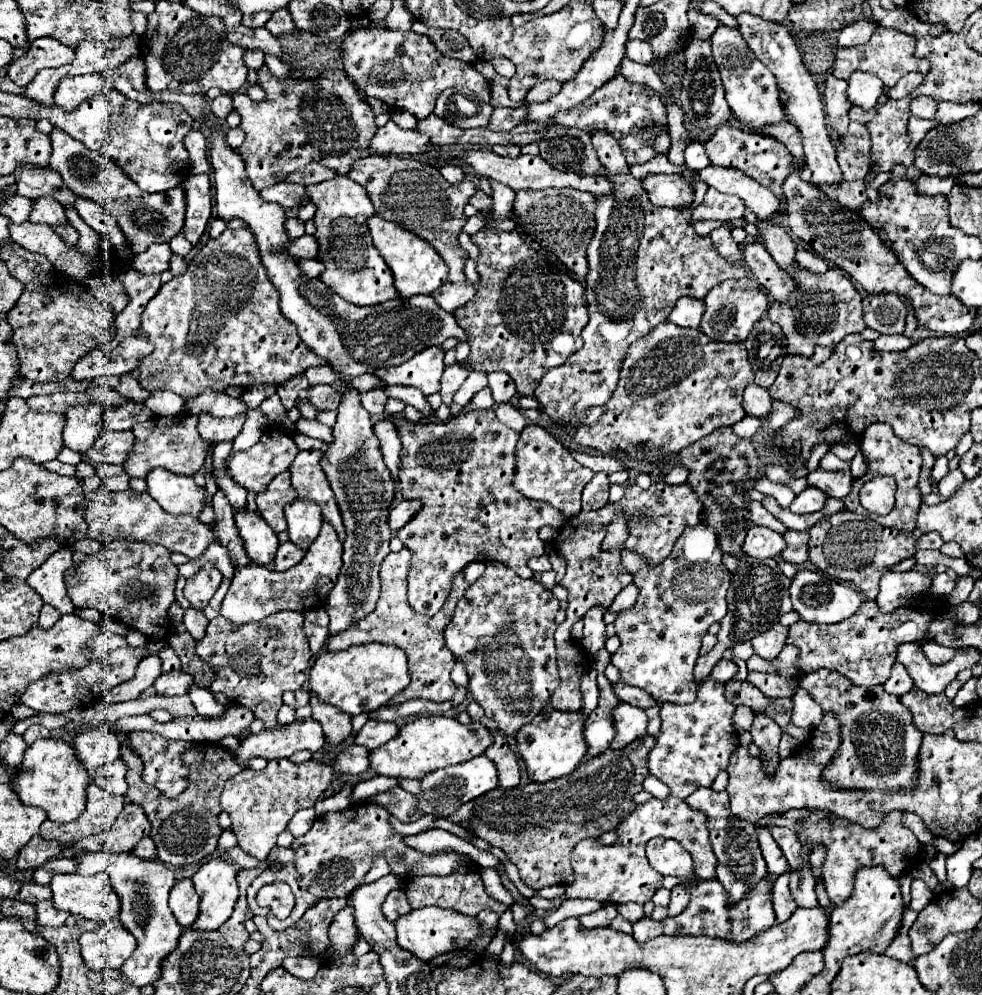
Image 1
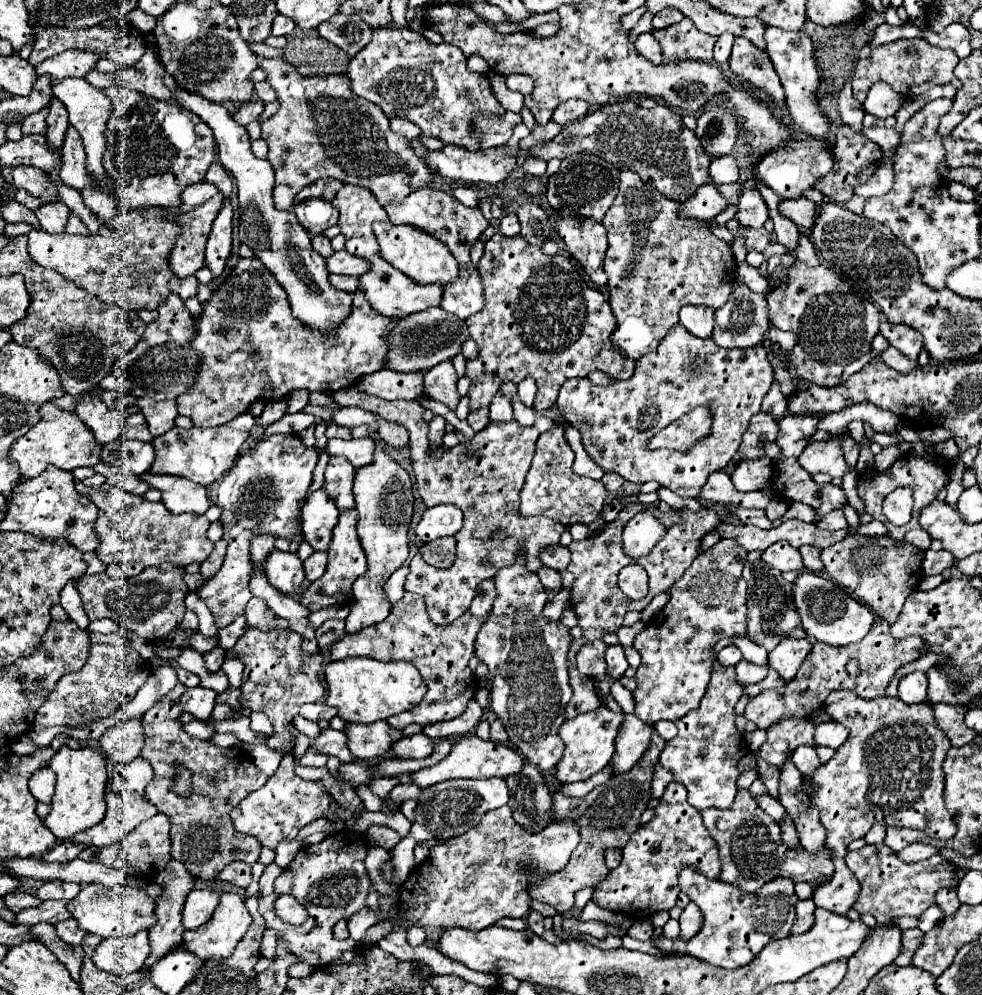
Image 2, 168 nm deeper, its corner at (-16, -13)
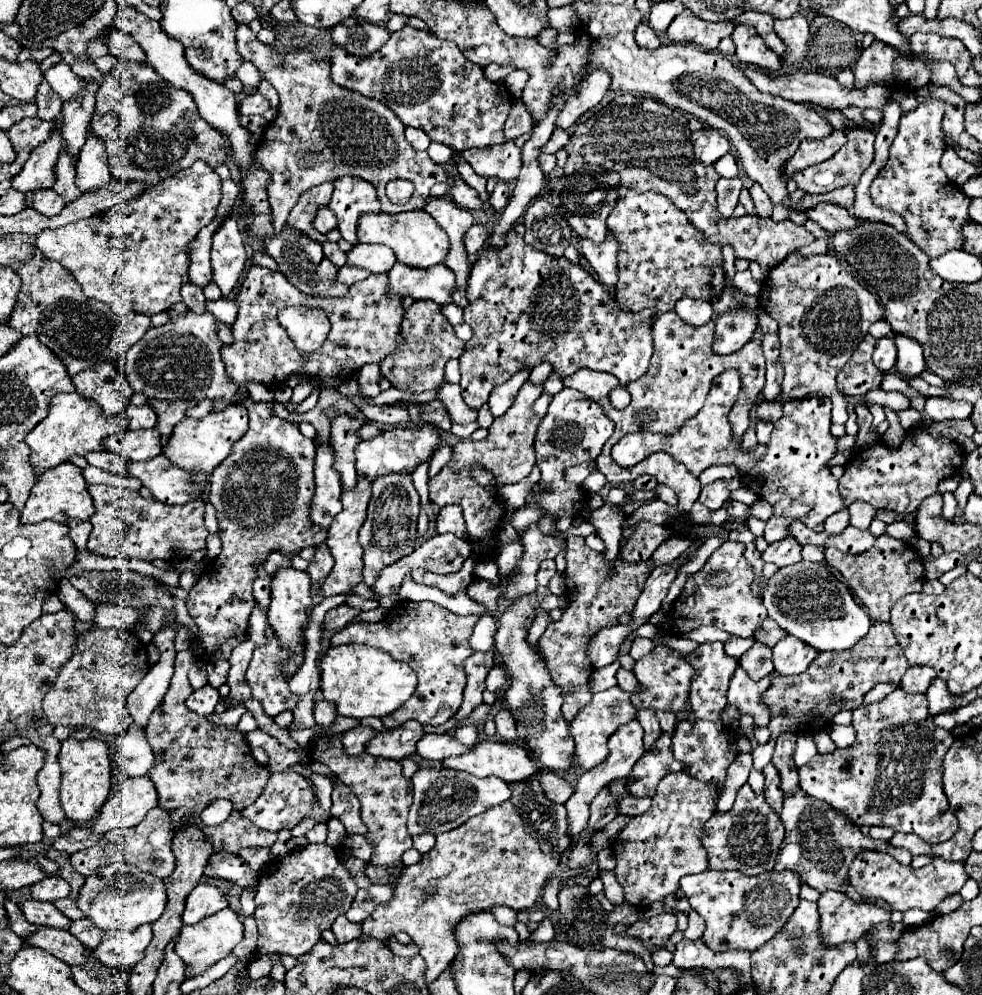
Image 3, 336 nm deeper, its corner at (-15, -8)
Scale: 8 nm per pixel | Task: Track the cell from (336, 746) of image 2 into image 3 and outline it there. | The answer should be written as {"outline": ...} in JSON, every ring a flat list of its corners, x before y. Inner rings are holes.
{"outline":[[355,727,347,733,341,735,341,741,343,741,343,747,345,747,345,753,347,755,359,755,365,751,365,745,367,741,371,741,371,737,375,737,377,731,373,727]]}

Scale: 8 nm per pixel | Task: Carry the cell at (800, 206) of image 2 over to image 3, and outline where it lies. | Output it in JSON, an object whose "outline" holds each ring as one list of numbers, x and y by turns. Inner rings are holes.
{"outline":[[819,203,815,209,807,211,807,217,817,221,823,229,837,233,837,231,851,231,855,227,859,227,863,221,855,215,851,215,851,211,833,205,833,203]]}

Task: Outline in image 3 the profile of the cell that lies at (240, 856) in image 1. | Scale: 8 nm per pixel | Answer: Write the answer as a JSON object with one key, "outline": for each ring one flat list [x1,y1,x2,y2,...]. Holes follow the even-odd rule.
{"outline":[[213,853,205,867,207,877,231,881,239,887,251,887,257,883,257,873,235,853]]}

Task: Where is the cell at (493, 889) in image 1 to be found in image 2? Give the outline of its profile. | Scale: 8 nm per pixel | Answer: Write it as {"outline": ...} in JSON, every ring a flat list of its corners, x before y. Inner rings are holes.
{"outline":[[532,910,527,917,528,928,534,934,541,936,545,930,543,921,544,917,538,911]]}

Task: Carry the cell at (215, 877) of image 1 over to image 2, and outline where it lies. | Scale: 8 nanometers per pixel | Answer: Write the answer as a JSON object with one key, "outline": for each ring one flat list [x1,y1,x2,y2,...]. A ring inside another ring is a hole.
{"outline":[[222,892,220,894,220,904,214,910,214,916,210,918,210,922,206,922,204,926,200,926,194,932,184,932,184,944,190,952,194,952,198,958,208,960,208,958,228,958,232,956,236,944,244,938,248,926,252,924,252,916,246,910,246,904,242,900,240,894,234,892]]}

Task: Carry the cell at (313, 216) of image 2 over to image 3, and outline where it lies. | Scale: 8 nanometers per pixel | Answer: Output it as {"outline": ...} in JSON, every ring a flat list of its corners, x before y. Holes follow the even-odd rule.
{"outline":[[323,207,323,209,317,211,317,217,315,217,313,225,315,225,315,229,317,229,319,233,327,235,331,229,337,227,337,221,335,221,335,215,333,215,327,207]]}

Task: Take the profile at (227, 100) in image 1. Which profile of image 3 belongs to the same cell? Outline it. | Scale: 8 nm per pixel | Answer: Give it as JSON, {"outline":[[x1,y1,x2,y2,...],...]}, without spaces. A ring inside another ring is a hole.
{"outline":[[255,91,255,93,247,95,247,97,241,101,239,113,241,113,241,115,253,115,253,113,263,115,269,107,271,107,271,105,269,105,267,97,263,97,259,91]]}

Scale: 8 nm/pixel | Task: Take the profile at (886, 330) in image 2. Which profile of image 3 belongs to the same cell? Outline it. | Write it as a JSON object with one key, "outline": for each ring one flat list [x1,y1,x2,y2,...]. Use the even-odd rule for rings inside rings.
{"outline":[[895,335,893,337,895,345,897,345,897,371,899,375,903,375,903,379,907,377,919,377,921,371,925,369,925,361,923,361,923,351,919,347,917,341,903,337,903,335]]}

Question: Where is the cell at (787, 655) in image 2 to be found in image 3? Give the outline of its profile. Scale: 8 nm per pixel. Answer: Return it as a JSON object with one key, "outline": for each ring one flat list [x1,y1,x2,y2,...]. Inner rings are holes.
{"outline":[[785,637,773,647,773,663,775,671,779,675,799,675,803,673,811,661,817,657,815,649,805,645,803,641,797,641,795,637]]}

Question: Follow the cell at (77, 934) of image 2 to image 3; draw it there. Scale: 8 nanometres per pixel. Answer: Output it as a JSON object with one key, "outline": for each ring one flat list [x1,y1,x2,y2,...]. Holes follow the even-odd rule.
{"outline":[[89,917,79,919,79,921,73,921,71,927,69,927,69,931,71,931,85,947,89,947,89,949,95,949,95,947,101,943,101,935,103,935,103,931,97,929,97,927,91,923]]}

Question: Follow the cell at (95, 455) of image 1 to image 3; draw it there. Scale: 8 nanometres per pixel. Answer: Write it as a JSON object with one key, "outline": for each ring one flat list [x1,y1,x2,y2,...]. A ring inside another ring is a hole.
{"outline":[[143,429,143,431,121,431,105,439,105,449,119,453,129,461,147,461,161,453,159,431]]}

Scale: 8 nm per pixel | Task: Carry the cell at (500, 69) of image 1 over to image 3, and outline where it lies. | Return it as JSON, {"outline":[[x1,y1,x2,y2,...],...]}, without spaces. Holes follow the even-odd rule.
{"outline":[[515,69,513,73,509,73,509,75,505,77,505,87,509,89,509,93,511,93,515,99,521,99,521,93,523,93,523,87,525,87,527,79,529,79,529,75,527,75,525,71]]}

